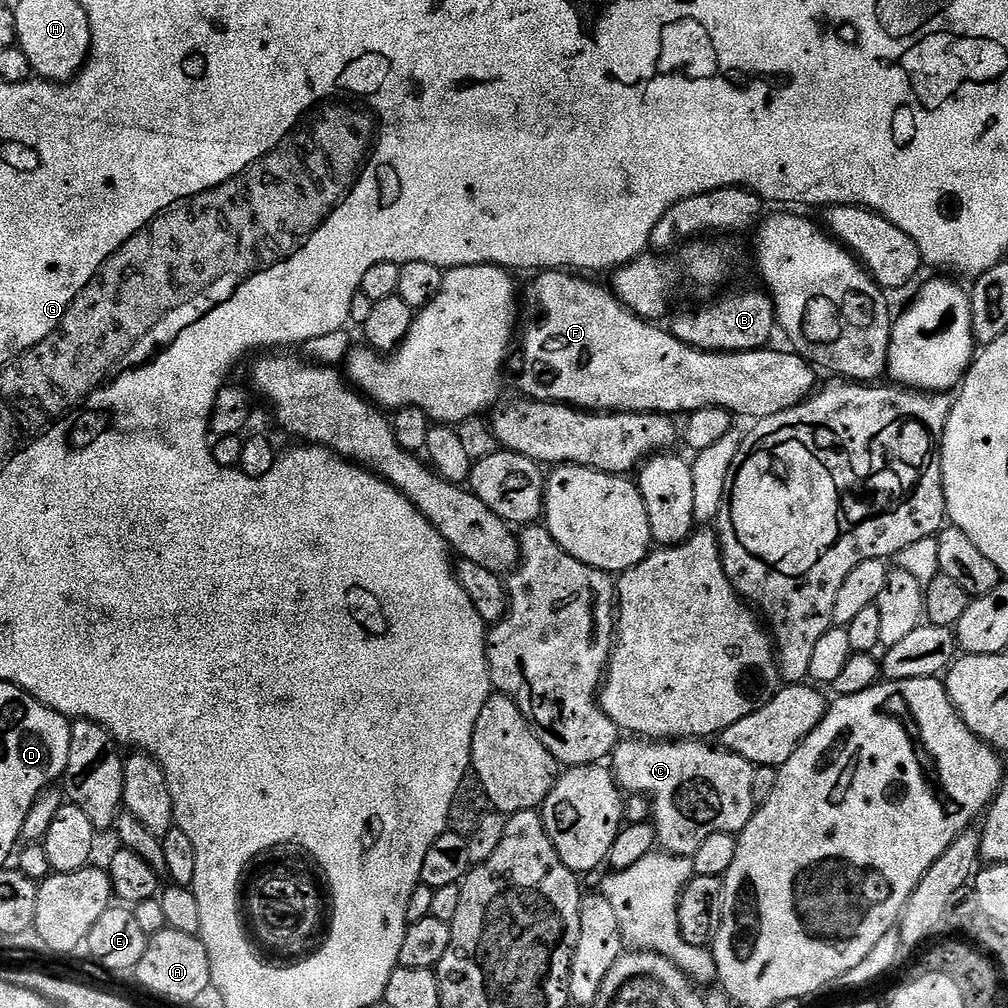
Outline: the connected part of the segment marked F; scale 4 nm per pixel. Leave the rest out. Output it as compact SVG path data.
M544 270L539 273L540 276L528 288L528 293L523 293L522 304L528 307L528 325L523 325L522 336L524 332L524 369L520 372L520 388L525 397L533 400L546 400L558 404L570 404L581 410L595 410L598 412L662 412L665 414L687 414L697 412L703 408L724 408L727 412L740 416L752 416L759 418L778 414L782 410L790 410L798 406L812 395L817 387L817 373L810 367L809 361L795 351L788 352L768 352L767 347L756 349L755 352L703 352L697 348L692 348L689 344L684 344L673 336L667 327L659 328L659 323L645 320L643 316L638 316L631 312L611 287L595 284L595 279L585 278L580 274L573 274L568 270Z

